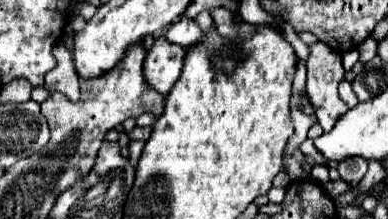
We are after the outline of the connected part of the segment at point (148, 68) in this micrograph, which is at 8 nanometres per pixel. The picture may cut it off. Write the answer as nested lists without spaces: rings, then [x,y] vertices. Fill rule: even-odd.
[[[163,35],[157,37],[153,41],[153,45],[149,47],[145,63],[143,63],[143,75],[149,83],[149,87],[167,95],[171,91],[173,83],[181,75],[183,57],[185,57],[185,51],[181,45],[173,45],[169,41],[165,41]]]

